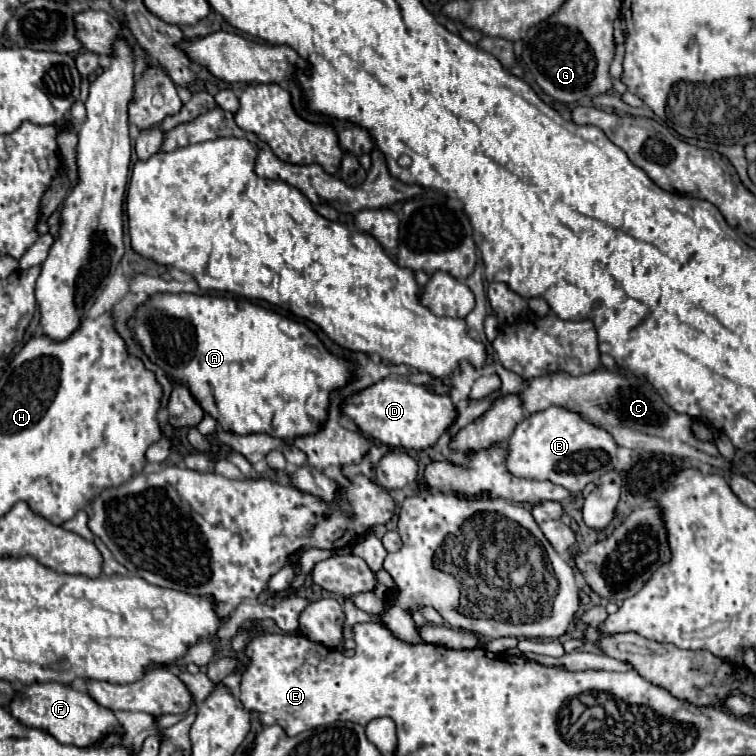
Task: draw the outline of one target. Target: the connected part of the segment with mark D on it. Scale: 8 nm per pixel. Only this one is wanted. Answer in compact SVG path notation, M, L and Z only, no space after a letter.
M383 379L377 385L353 395L343 405L343 413L351 417L363 435L369 435L385 445L405 449L429 449L455 423L455 405L449 395L435 393L429 387L399 379Z

